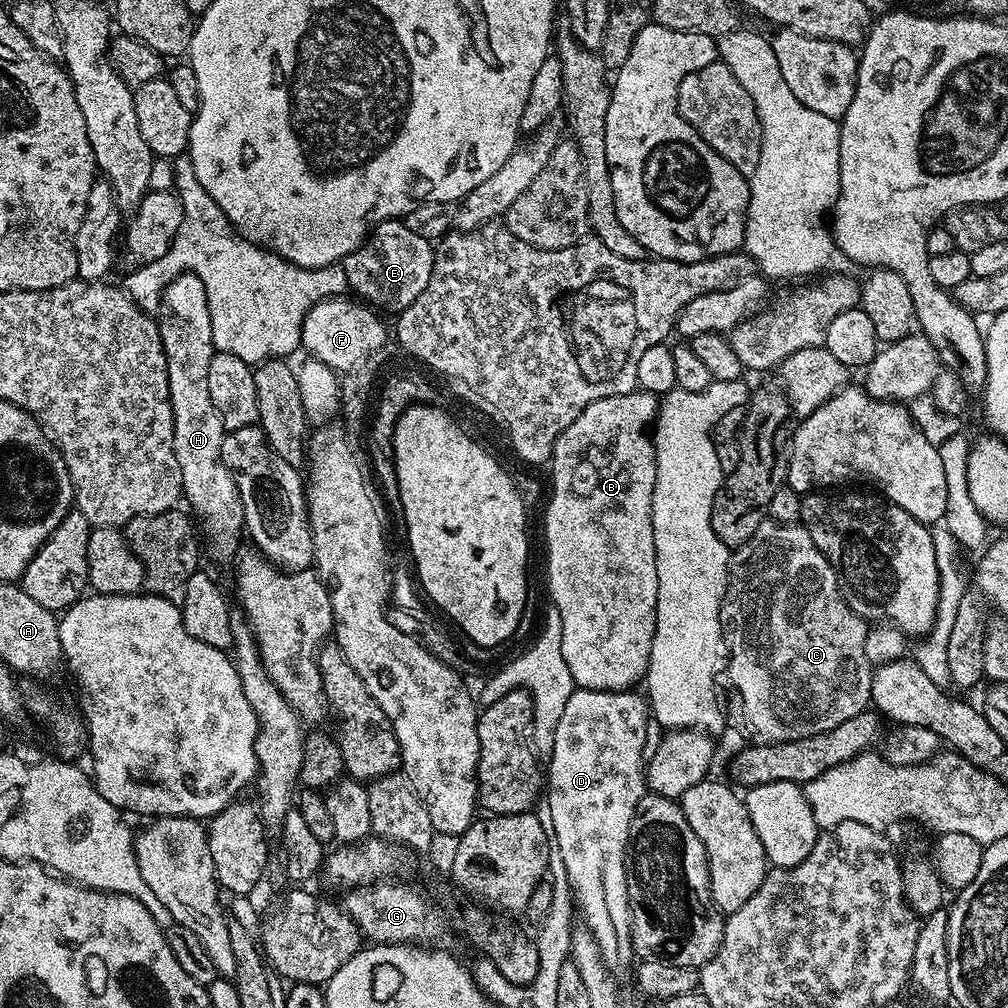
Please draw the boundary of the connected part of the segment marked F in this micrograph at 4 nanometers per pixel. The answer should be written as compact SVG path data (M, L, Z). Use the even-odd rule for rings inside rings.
M333 298L319 300L304 319L303 347L308 347L307 355L324 362L337 373L344 374L364 363L365 358L385 347L384 339L390 332L384 329L377 313L367 303L359 299Z

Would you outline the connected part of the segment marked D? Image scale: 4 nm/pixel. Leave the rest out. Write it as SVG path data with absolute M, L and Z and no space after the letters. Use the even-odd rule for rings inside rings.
M576 688L570 694L570 700L566 704L566 710L558 721L554 730L554 746L546 764L546 803L549 806L550 816L547 823L550 825L550 836L554 841L555 851L562 858L564 869L568 875L568 886L572 889L575 907L584 915L583 927L590 930L594 942L598 942L598 950L602 954L604 964L613 970L624 968L634 960L632 951L632 911L628 901L628 831L630 822L634 818L634 810L638 810L638 802L646 795L646 748L644 752L644 739L648 736L648 724L650 725L650 709L648 701L639 691L625 690L623 692L607 692L606 690L590 690L589 688Z

